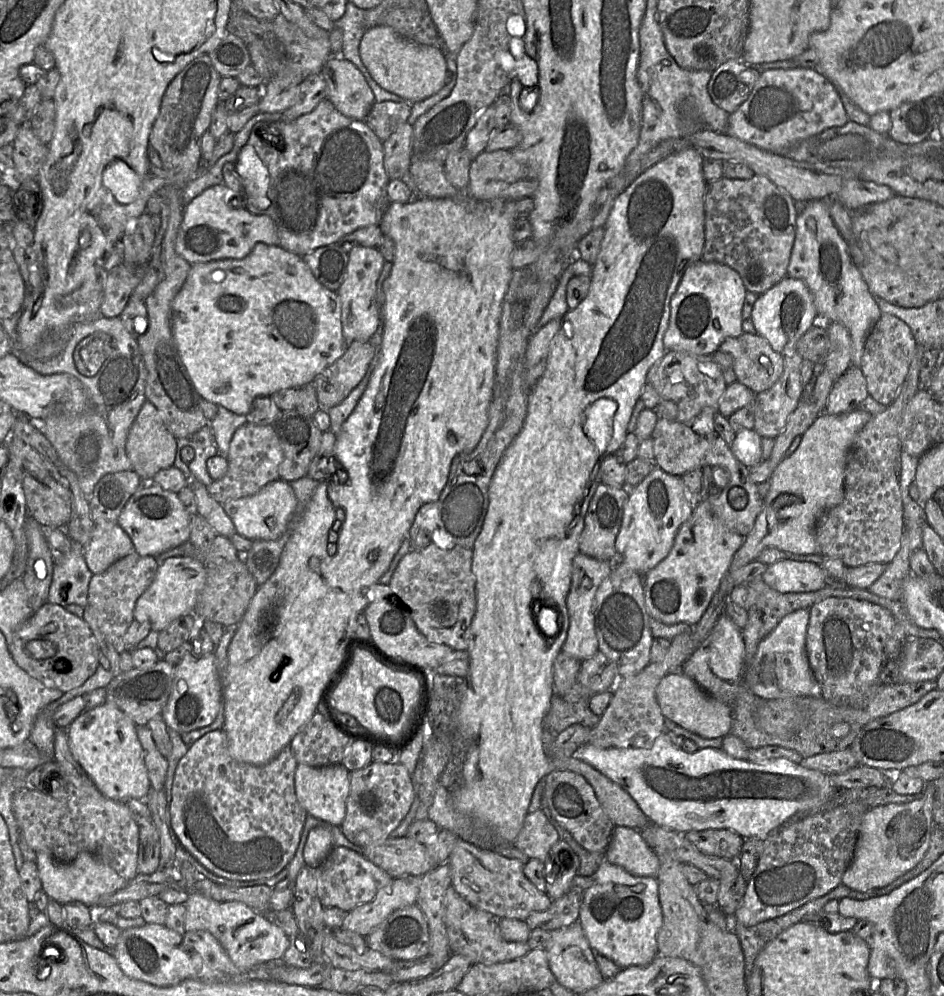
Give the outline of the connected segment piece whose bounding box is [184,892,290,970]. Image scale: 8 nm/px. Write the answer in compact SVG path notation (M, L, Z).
M189 892L185 902L184 931L209 931L220 942L232 962L241 970L249 970L267 962L281 961L290 945L290 937L269 921L264 913L239 901L216 901L200 892Z

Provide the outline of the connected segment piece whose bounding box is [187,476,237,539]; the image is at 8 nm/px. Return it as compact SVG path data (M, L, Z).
M191 476L188 484L195 495L197 503L197 514L207 520L218 535L230 538L236 532L235 527L226 515L223 505L216 502L208 493L207 486L195 480Z

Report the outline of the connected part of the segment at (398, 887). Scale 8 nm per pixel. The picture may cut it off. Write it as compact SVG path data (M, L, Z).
M419 876L393 878L375 898L348 912L341 928L366 937L395 910L417 904Z

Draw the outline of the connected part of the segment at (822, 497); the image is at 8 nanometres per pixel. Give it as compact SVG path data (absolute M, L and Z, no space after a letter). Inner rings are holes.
M859 409L838 415L825 412L819 414L803 433L796 450L785 456L772 473L763 509L757 516L753 529L745 536L744 543L735 553L728 572L756 560L768 547L794 554L820 554L815 539L816 521L825 511L843 501L848 451L871 417L871 413Z

